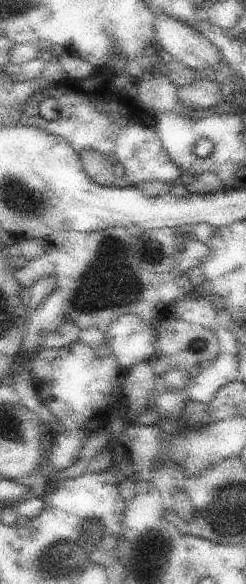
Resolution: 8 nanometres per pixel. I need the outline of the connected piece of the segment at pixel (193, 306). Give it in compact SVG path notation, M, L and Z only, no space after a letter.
M180 299L174 307L172 307L172 315L178 321L186 321L192 325L200 325L206 329L216 327L216 315L218 311L214 309L214 305L210 303L210 299Z

